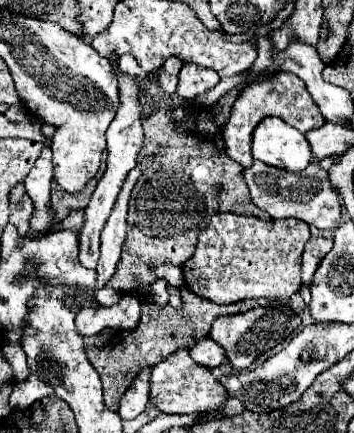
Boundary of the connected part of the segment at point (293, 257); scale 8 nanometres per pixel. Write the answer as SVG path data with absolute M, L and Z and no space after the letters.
M215 214L199 234L195 254L183 264L185 286L215 304L233 304L247 298L289 298L301 288L301 252L309 236L309 226L295 218L261 220L241 214Z

